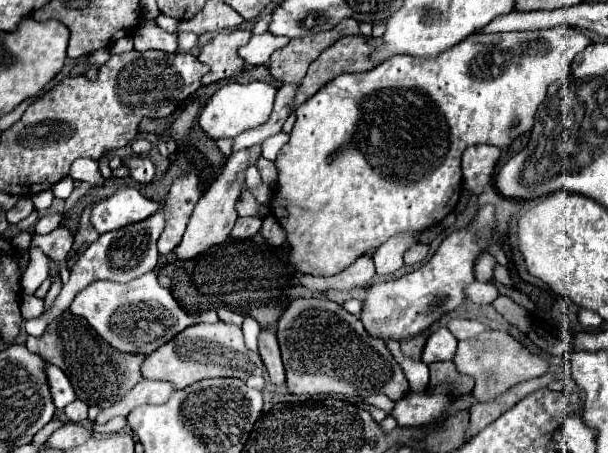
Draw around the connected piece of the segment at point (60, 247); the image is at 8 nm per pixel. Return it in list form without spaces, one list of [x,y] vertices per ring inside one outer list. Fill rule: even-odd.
[[[62,225],[48,235],[36,235],[32,239],[32,245],[38,245],[50,259],[66,259],[72,247],[72,241],[74,241],[74,235]]]

